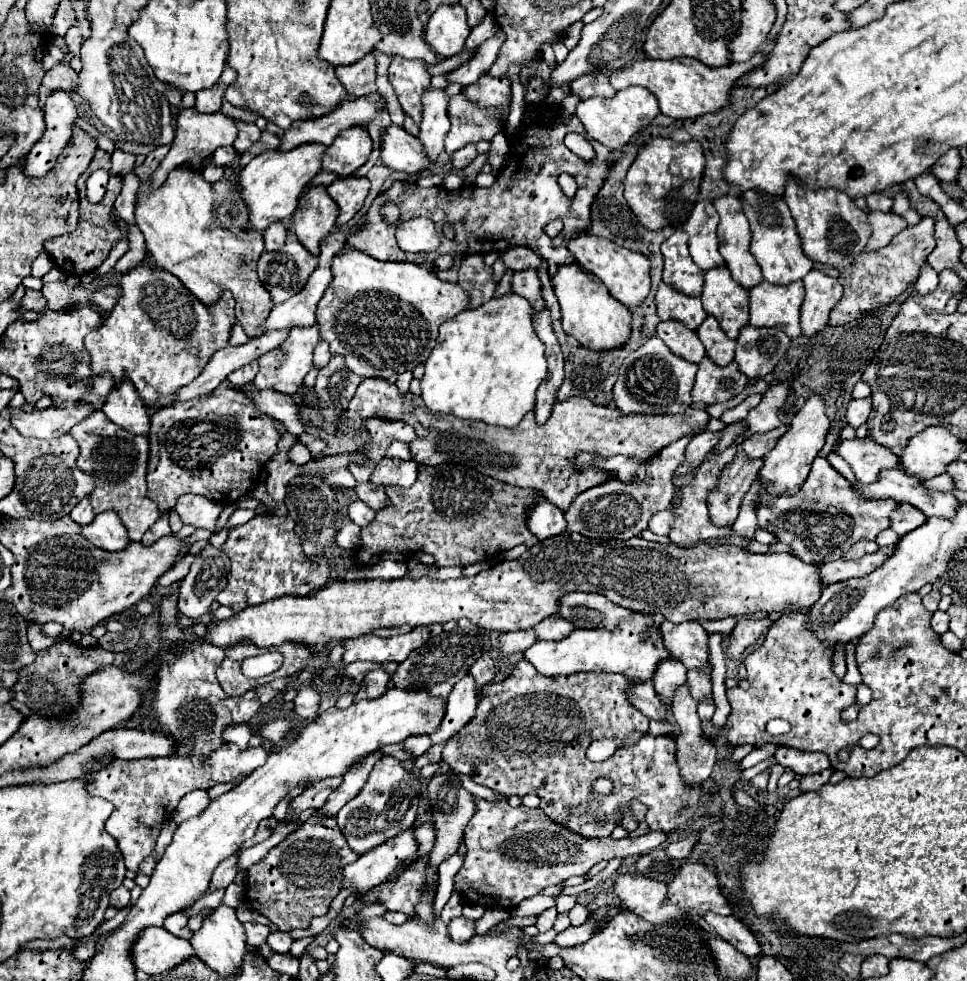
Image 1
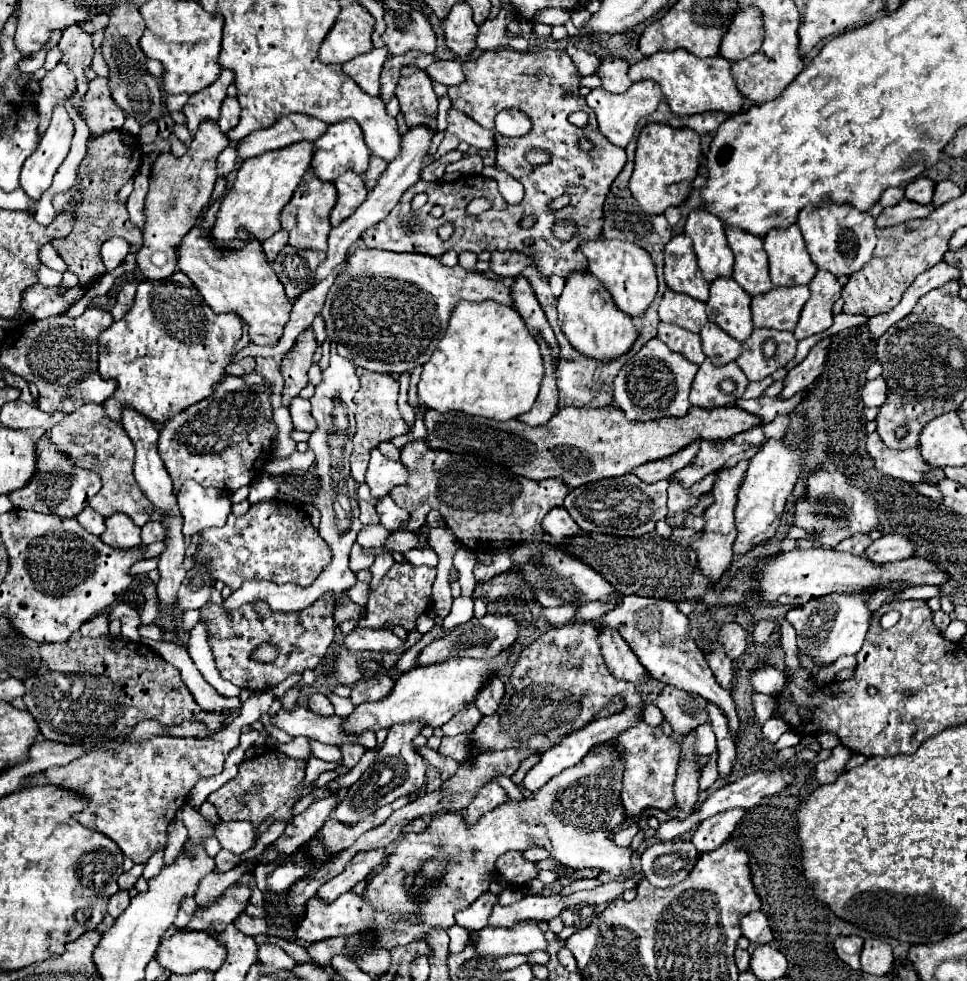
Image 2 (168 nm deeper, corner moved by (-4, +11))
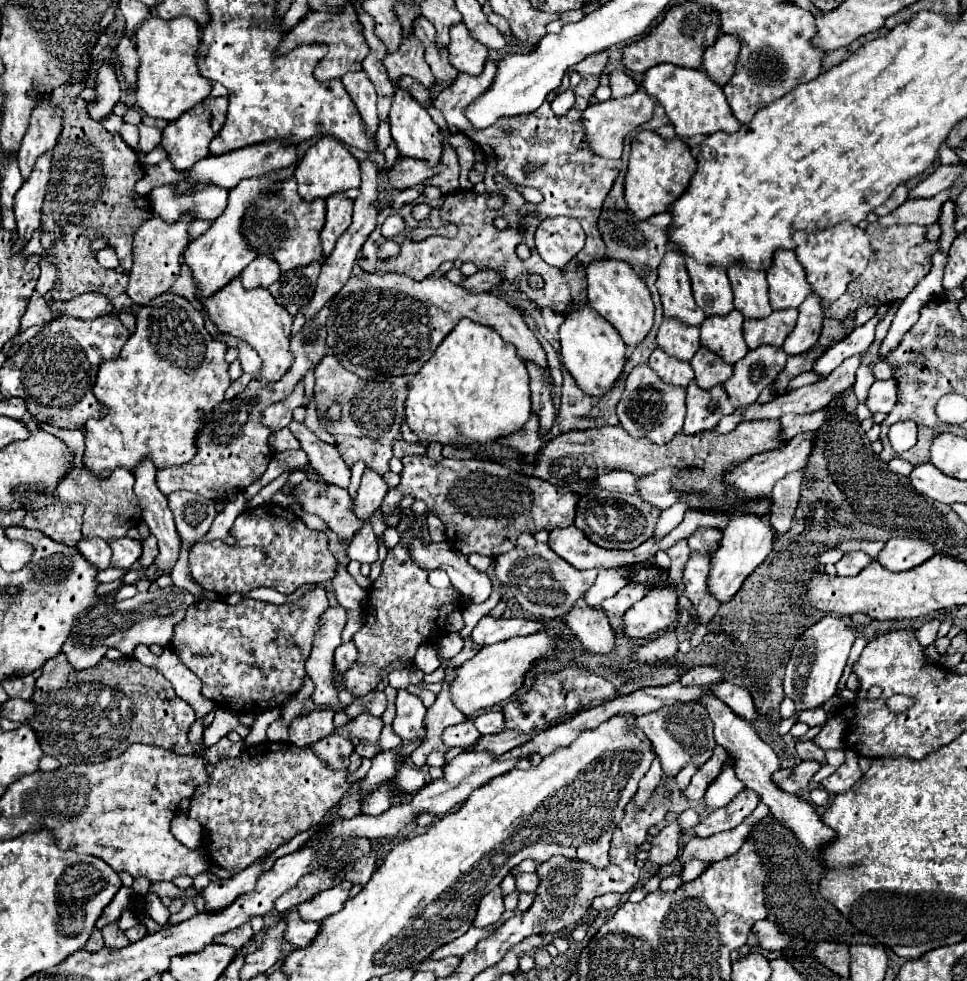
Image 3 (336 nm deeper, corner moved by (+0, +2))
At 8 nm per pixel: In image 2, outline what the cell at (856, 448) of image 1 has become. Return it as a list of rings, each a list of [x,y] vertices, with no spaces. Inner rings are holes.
[[[870,433],[866,441],[866,449],[874,461],[874,465],[894,479],[904,479],[908,483],[934,483],[944,479],[944,471],[940,467],[932,467],[920,455],[920,449],[904,449],[894,451],[888,449],[878,433]]]

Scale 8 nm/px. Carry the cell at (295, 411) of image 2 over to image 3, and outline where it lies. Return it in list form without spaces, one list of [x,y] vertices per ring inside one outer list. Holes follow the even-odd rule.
[[[292,420],[288,424],[296,440],[302,444],[302,450],[310,458],[310,466],[326,480],[336,486],[348,488],[350,484],[350,468],[344,464],[342,456],[338,454],[336,446],[322,442],[304,422]]]

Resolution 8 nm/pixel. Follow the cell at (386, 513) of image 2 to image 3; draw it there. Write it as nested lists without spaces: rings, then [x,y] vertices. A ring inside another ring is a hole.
[[[412,540],[412,544],[408,544],[408,554],[412,558],[412,562],[416,562],[416,566],[424,568],[424,570],[434,570],[434,568],[442,568],[444,572],[448,572],[454,588],[466,596],[470,596],[474,603],[483,603],[490,592],[492,592],[492,582],[486,574],[474,570],[466,556],[456,552],[454,548],[450,548],[450,544],[440,542],[440,544],[422,544],[420,540]]]

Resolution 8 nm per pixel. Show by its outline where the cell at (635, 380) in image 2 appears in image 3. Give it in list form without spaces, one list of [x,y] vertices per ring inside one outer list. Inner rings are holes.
[[[648,362],[634,366],[634,370],[626,378],[622,400],[616,408],[620,426],[632,438],[648,438],[656,444],[670,442],[672,436],[678,434],[684,424],[684,390],[684,386],[668,386],[660,376],[656,376]]]

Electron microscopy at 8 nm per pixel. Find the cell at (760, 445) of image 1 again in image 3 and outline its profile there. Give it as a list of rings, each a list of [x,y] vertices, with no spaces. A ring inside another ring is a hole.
[[[662,468],[654,474],[648,474],[642,478],[640,482],[640,496],[650,502],[652,506],[660,508],[660,510],[666,510],[670,508],[674,502],[680,500],[682,492],[678,488],[674,488],[674,482],[672,478],[678,476],[678,474],[686,474],[690,470],[672,470],[672,468]]]

